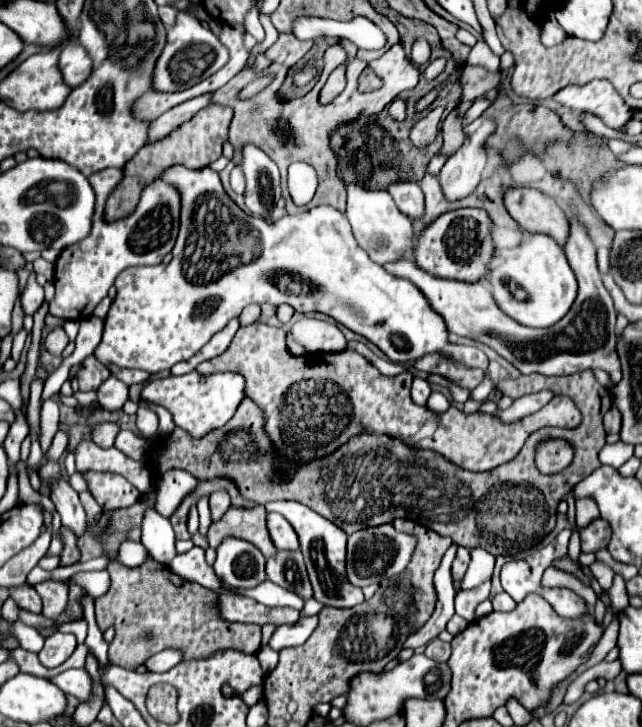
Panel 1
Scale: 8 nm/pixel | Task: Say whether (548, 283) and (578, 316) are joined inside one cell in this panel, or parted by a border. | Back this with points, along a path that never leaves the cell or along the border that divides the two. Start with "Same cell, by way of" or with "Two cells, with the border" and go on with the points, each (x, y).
Two cells, with the border (535, 328), (552, 327), (555, 323), (562, 320), (573, 306), (576, 294), (578, 293), (578, 283), (575, 274), (568, 264), (562, 246)

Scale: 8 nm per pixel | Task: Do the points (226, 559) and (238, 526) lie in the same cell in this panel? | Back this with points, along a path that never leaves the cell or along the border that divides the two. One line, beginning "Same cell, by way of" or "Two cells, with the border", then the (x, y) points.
Two cells, with the border (215, 550), (224, 538), (238, 537), (253, 543), (266, 558)

